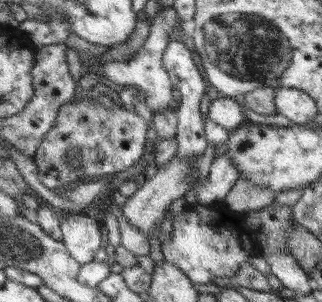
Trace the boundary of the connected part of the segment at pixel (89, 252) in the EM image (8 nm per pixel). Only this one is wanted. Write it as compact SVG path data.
M57 209L61 241L68 254L80 265L94 260L94 255L102 247L102 233L98 222L92 217L79 212L67 212Z

